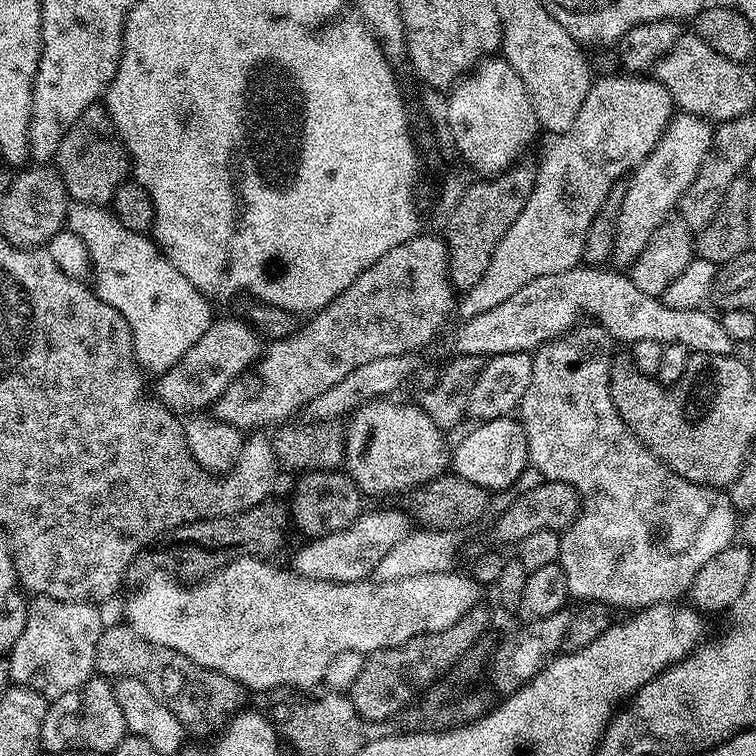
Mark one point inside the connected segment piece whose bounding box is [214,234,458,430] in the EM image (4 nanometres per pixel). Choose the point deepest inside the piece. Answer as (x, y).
(398, 305)

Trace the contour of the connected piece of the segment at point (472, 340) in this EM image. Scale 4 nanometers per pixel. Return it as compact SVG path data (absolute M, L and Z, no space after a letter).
M577 266L559 272L558 274L546 274L542 278L534 278L534 282L526 282L518 294L506 298L502 306L494 306L494 310L488 310L477 316L469 316L448 336L449 353L452 356L482 356L491 358L510 354L511 352L535 353L546 342L557 340L559 336L569 332L581 323L585 318L600 324L612 335L613 341L620 340L625 346L631 346L638 342L658 342L662 345L681 344L688 348L689 353L701 352L702 354L733 355L734 341L730 334L722 327L720 316L708 313L707 307L694 310L674 310L666 306L663 299L642 294L638 286L634 286L631 275L620 270L611 270L604 266Z

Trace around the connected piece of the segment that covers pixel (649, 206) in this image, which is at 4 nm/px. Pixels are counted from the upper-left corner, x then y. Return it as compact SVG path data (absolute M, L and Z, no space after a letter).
M688 112L673 115L654 150L627 177L628 189L626 198L622 198L618 214L611 258L611 263L617 269L631 269L638 254L642 254L642 250L646 248L646 242L650 242L650 234L654 234L654 230L658 230L661 222L667 220L679 205L682 194L688 189L690 182L694 182L710 150L713 131L713 125L699 116L692 116Z

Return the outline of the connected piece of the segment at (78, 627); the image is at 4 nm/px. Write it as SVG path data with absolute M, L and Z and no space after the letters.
M37 595L28 605L26 630L6 657L12 684L33 688L53 701L91 680L96 672L94 650L98 650L98 638L106 627L105 621L100 621L100 611L94 604Z

